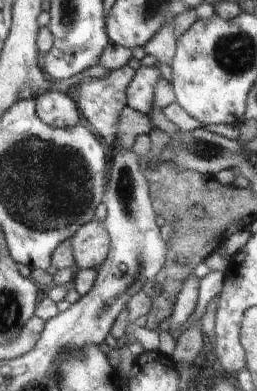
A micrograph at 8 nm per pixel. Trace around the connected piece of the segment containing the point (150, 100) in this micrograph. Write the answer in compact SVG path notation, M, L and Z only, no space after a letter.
M140 67L132 86L129 88L129 104L135 109L150 114L154 108L154 87L159 78L163 78L160 68Z

